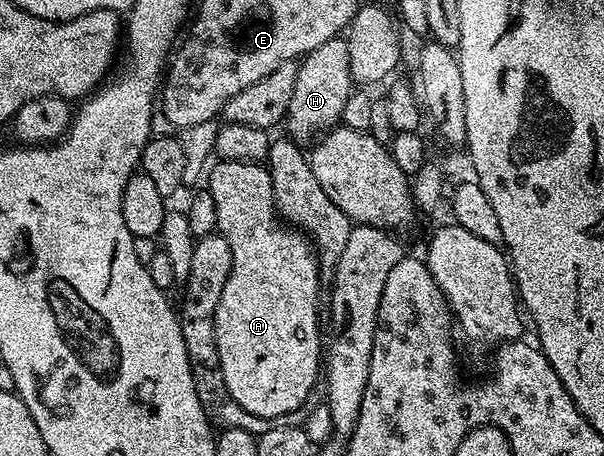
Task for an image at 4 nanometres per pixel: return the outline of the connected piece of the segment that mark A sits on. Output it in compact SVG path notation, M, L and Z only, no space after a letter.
M224 159L218 163L210 165L205 188L213 194L213 203L217 205L218 235L231 232L229 246L234 274L225 282L225 290L221 290L221 298L217 302L217 354L225 374L225 386L232 398L249 410L249 414L274 422L278 416L304 407L308 403L307 395L315 388L315 379L321 376L319 262L312 241L302 231L284 227L281 223L275 207L271 174L262 163Z

